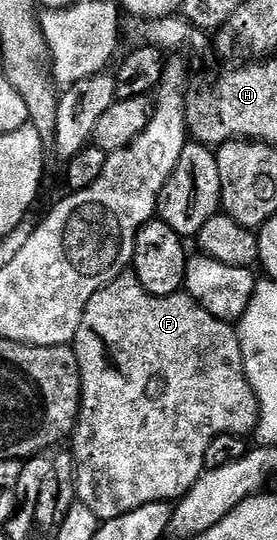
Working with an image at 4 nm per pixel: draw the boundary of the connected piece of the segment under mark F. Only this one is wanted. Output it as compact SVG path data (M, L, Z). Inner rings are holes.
M123 273L96 292L88 301L82 321L82 325L138 325L138 323L146 327L146 343L144 345L116 345L106 353L105 357L95 357L95 359L88 359L88 353L84 353L84 351L77 351L82 402L77 426L72 434L72 442L74 441L72 482L76 488L77 502L87 506L100 521L124 517L125 514L140 509L141 506L152 505L153 503L170 503L181 499L183 495L189 493L192 485L196 485L196 481L206 470L205 453L214 439L221 435L253 436L258 429L258 398L254 395L252 385L246 380L238 332L227 320L217 319L212 313L205 311L201 304L187 293L156 297L141 287L134 274Z

